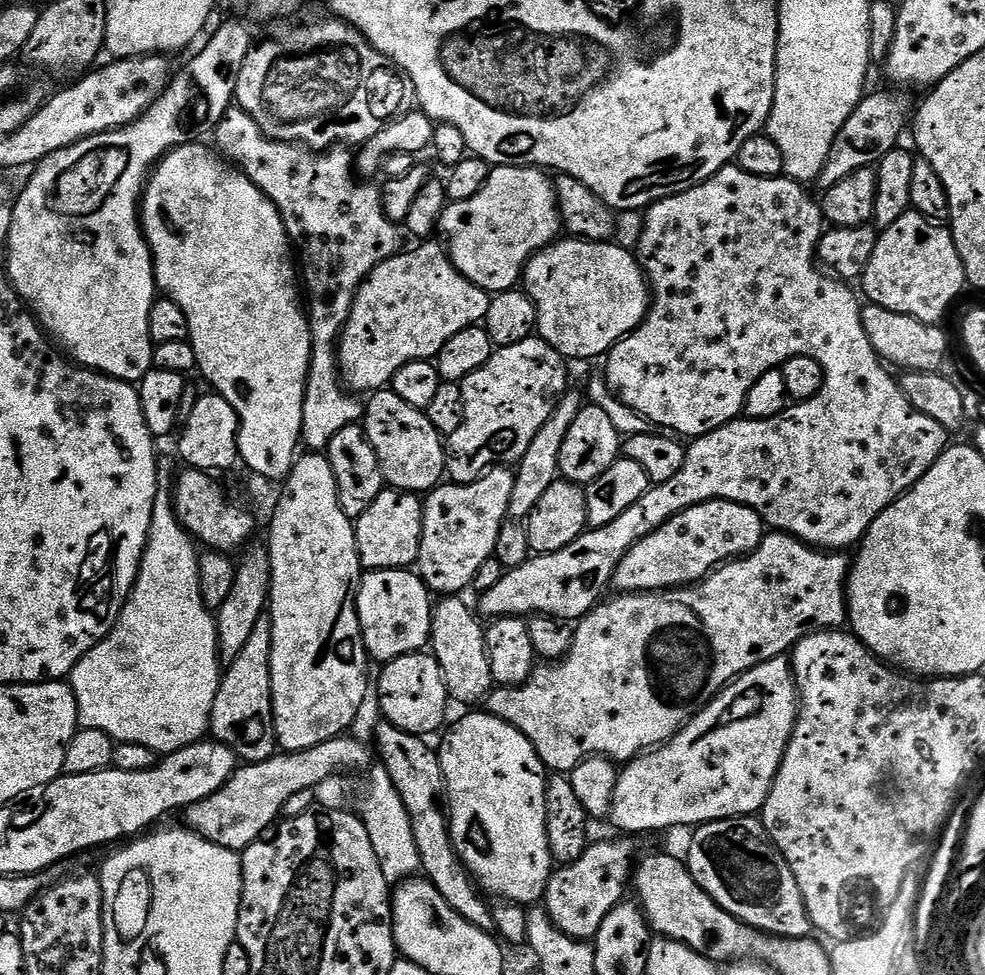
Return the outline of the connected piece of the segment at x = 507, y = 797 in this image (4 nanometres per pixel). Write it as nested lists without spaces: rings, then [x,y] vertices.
[[[487,710],[469,712],[472,713],[462,717],[452,729],[449,727],[443,733],[444,741],[438,744],[446,789],[448,829],[456,853],[472,879],[489,897],[497,896],[497,901],[521,906],[539,905],[554,871],[550,842],[546,842],[548,782],[545,766],[538,758],[534,746],[530,746],[526,734],[502,718],[491,716]]]

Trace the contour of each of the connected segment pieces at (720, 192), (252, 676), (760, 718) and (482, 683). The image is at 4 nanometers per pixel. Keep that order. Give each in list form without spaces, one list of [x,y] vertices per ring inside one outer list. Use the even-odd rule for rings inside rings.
[[[729,166],[729,167],[726,167],[726,168],[723,168],[723,169],[722,169],[722,170],[718,170],[718,171],[717,171],[717,172],[716,172],[716,173],[715,173],[715,174],[714,174],[714,175],[713,175],[713,176],[712,176],[712,179],[710,179],[710,180],[707,180],[707,181],[706,181],[706,182],[702,182],[702,183],[701,183],[701,184],[699,184],[699,185],[698,185],[698,186],[694,186],[694,187],[693,187],[693,188],[691,188],[691,189],[690,189],[690,190],[686,190],[686,191],[685,191],[685,192],[679,192],[679,193],[678,193],[678,195],[676,195],[676,196],[667,196],[667,197],[666,197],[666,198],[662,198],[662,199],[661,199],[661,200],[656,200],[656,201],[654,201],[654,203],[653,203],[653,204],[650,204],[650,205],[648,205],[648,207],[647,207],[647,209],[646,209],[646,211],[645,211],[645,212],[644,212],[644,225],[643,225],[643,226],[642,226],[642,232],[641,232],[641,234],[640,234],[640,243],[639,243],[639,244],[637,244],[637,245],[636,245],[636,247],[635,247],[635,249],[634,249],[634,252],[635,252],[635,255],[636,255],[636,256],[637,256],[637,257],[638,257],[638,259],[639,259],[639,263],[640,263],[640,266],[641,266],[641,267],[642,267],[642,268],[643,268],[643,271],[644,271],[644,277],[645,277],[645,279],[646,279],[646,280],[647,280],[647,281],[648,281],[648,287],[649,287],[649,289],[650,289],[650,291],[651,291],[651,304],[650,304],[650,305],[649,305],[649,307],[648,307],[648,312],[647,312],[647,313],[646,313],[646,314],[645,314],[645,318],[644,318],[644,320],[643,320],[643,321],[641,321],[641,323],[640,323],[640,325],[638,325],[638,326],[637,326],[637,328],[635,328],[635,329],[633,329],[633,331],[632,331],[632,332],[631,332],[631,333],[629,333],[629,335],[628,335],[628,336],[625,336],[625,337],[624,337],[624,338],[623,338],[623,339],[621,339],[621,340],[619,340],[619,341],[617,341],[617,343],[616,343],[616,344],[615,344],[615,345],[613,345],[613,347],[612,347],[612,348],[611,348],[611,349],[609,349],[609,351],[608,351],[608,352],[607,352],[607,353],[606,353],[606,359],[605,359],[605,360],[604,360],[604,361],[603,361],[603,363],[604,363],[604,362],[605,362],[605,364],[604,364],[604,365],[602,365],[602,371],[603,371],[603,374],[604,374],[604,381],[605,381],[605,383],[607,383],[607,384],[608,384],[608,388],[609,388],[609,390],[610,390],[610,391],[612,391],[612,393],[613,393],[613,395],[615,395],[615,396],[616,396],[616,397],[617,397],[617,399],[619,399],[619,400],[621,400],[621,401],[622,401],[622,403],[624,403],[624,404],[625,404],[625,405],[626,405],[626,406],[628,406],[628,407],[629,407],[629,408],[630,408],[630,410],[634,410],[634,411],[636,411],[636,412],[637,412],[637,414],[638,414],[638,415],[640,415],[640,416],[641,416],[641,418],[642,418],[642,419],[644,419],[644,420],[647,420],[647,421],[648,421],[648,423],[649,423],[649,425],[652,425],[652,426],[655,426],[655,427],[658,427],[658,428],[659,428],[659,429],[662,429],[662,430],[665,430],[665,431],[668,431],[668,432],[671,432],[671,433],[674,433],[674,434],[677,434],[677,435],[680,435],[680,436],[681,436],[681,437],[684,437],[684,436],[700,436],[700,437],[698,437],[698,438],[697,438],[697,440],[696,440],[696,444],[692,444],[692,445],[691,445],[691,444],[690,444],[690,443],[689,443],[689,444],[688,444],[688,445],[687,445],[687,448],[686,448],[686,451],[685,451],[685,454],[684,454],[684,465],[683,465],[683,466],[682,466],[682,470],[678,470],[678,474],[674,474],[674,478],[670,478],[670,482],[662,482],[662,483],[661,483],[661,484],[653,484],[653,485],[651,485],[651,487],[649,487],[649,490],[648,490],[648,492],[647,492],[647,493],[646,493],[646,494],[642,494],[642,498],[638,498],[638,502],[634,502],[634,506],[630,506],[630,510],[626,510],[626,511],[624,511],[624,512],[623,512],[623,513],[622,513],[622,514],[618,514],[618,518],[614,518],[614,522],[610,522],[610,523],[609,523],[609,524],[607,524],[607,525],[606,525],[606,526],[602,526],[602,527],[601,527],[601,528],[588,528],[588,529],[587,529],[587,530],[585,530],[585,532],[584,532],[584,533],[583,533],[583,534],[582,534],[582,535],[580,535],[580,536],[579,536],[579,537],[578,537],[578,539],[576,539],[576,540],[575,540],[575,541],[574,541],[574,542],[570,542],[570,546],[562,546],[562,550],[558,550],[558,551],[557,551],[557,552],[542,552],[542,553],[539,553],[539,554],[536,554],[536,555],[533,555],[533,556],[532,556],[532,557],[531,557],[531,558],[530,558],[530,559],[528,559],[528,560],[527,560],[527,561],[526,561],[526,562],[525,562],[525,564],[523,564],[523,565],[522,565],[522,566],[518,566],[518,567],[517,567],[517,568],[509,568],[509,569],[507,569],[507,571],[505,571],[505,573],[504,573],[504,577],[503,577],[503,578],[502,578],[502,582],[498,582],[498,583],[497,583],[497,584],[496,584],[496,585],[494,585],[494,586],[490,586],[490,590],[486,590],[486,591],[485,591],[485,592],[482,592],[482,593],[479,593],[479,596],[478,596],[478,600],[480,600],[480,608],[479,608],[479,607],[478,607],[478,612],[479,612],[479,615],[480,615],[480,616],[481,616],[481,617],[484,617],[484,618],[499,618],[499,617],[501,617],[501,616],[519,616],[519,617],[521,617],[521,618],[531,618],[531,617],[533,617],[533,616],[535,616],[535,615],[537,615],[537,614],[539,614],[539,615],[542,615],[542,616],[556,616],[556,617],[558,617],[558,619],[559,619],[559,620],[566,620],[566,621],[569,621],[569,622],[576,622],[576,621],[579,621],[579,619],[580,619],[580,617],[582,617],[582,616],[584,616],[584,615],[585,615],[585,614],[586,614],[586,613],[587,613],[587,612],[590,612],[590,611],[592,611],[592,609],[593,609],[593,608],[595,608],[595,607],[596,607],[596,605],[597,605],[597,604],[599,604],[599,603],[601,603],[601,600],[602,600],[602,597],[603,597],[603,596],[604,596],[604,595],[605,595],[605,593],[604,593],[604,594],[603,594],[603,592],[604,592],[604,587],[605,587],[605,588],[606,588],[606,589],[607,589],[607,588],[608,588],[608,587],[609,587],[609,585],[611,585],[611,583],[612,583],[612,573],[613,573],[613,572],[615,572],[615,571],[616,571],[616,564],[617,564],[617,563],[618,563],[618,562],[622,562],[622,558],[623,558],[623,557],[624,557],[624,556],[625,556],[625,555],[626,555],[626,554],[627,554],[627,553],[628,553],[628,551],[630,551],[630,550],[631,550],[631,548],[632,548],[632,547],[634,547],[634,546],[635,546],[635,544],[636,544],[636,543],[637,543],[637,542],[638,542],[638,541],[639,541],[639,540],[640,540],[640,539],[641,539],[641,538],[643,538],[643,536],[648,536],[648,535],[650,535],[650,534],[651,534],[651,533],[652,533],[652,532],[653,532],[653,531],[654,531],[654,530],[658,530],[658,529],[659,529],[659,528],[661,528],[661,527],[662,527],[662,526],[663,526],[663,524],[665,524],[665,523],[666,523],[666,521],[668,521],[668,520],[669,520],[669,519],[670,519],[670,518],[674,518],[674,517],[675,517],[675,516],[677,516],[677,515],[678,515],[678,514],[682,514],[682,510],[686,510],[686,509],[687,509],[687,508],[689,508],[689,507],[690,507],[690,506],[694,506],[694,505],[695,505],[695,504],[701,504],[701,503],[702,503],[702,502],[710,502],[710,501],[711,501],[711,500],[729,500],[729,501],[730,501],[730,502],[738,502],[738,503],[739,503],[739,504],[741,504],[741,505],[742,505],[742,506],[746,506],[746,507],[747,507],[747,508],[753,508],[753,509],[754,509],[754,510],[755,510],[755,511],[756,511],[756,512],[757,512],[757,513],[758,513],[758,515],[759,515],[759,516],[760,516],[760,519],[761,519],[761,520],[763,520],[763,521],[764,521],[764,523],[765,523],[765,525],[767,525],[767,527],[768,527],[768,528],[769,528],[769,529],[772,529],[772,530],[775,530],[775,531],[778,531],[778,532],[787,532],[787,533],[788,533],[788,535],[790,535],[790,536],[794,536],[794,537],[796,537],[796,539],[798,539],[798,540],[803,540],[803,541],[804,541],[804,543],[805,543],[805,544],[810,544],[810,545],[812,545],[812,547],[814,547],[814,548],[819,548],[819,549],[821,549],[821,550],[848,550],[848,549],[844,549],[844,548],[848,548],[848,547],[850,547],[850,546],[851,546],[851,544],[852,544],[852,547],[853,547],[853,546],[856,546],[856,545],[859,545],[859,543],[860,543],[860,541],[861,541],[861,540],[863,540],[863,539],[864,539],[864,535],[865,535],[865,534],[866,534],[866,533],[868,533],[868,528],[869,528],[869,527],[870,527],[870,525],[871,525],[871,524],[872,524],[872,523],[873,523],[873,522],[874,522],[874,518],[878,518],[878,514],[882,514],[882,510],[886,510],[886,506],[890,506],[890,505],[891,505],[891,504],[892,504],[892,503],[894,503],[894,502],[895,502],[895,500],[897,500],[897,498],[898,498],[898,497],[900,497],[900,495],[902,495],[902,493],[903,493],[903,492],[905,492],[905,490],[907,490],[907,489],[908,489],[908,488],[912,488],[912,487],[913,487],[913,486],[914,486],[914,482],[918,482],[918,478],[922,478],[922,474],[926,474],[926,470],[930,470],[930,466],[934,466],[934,462],[938,462],[938,458],[939,458],[939,457],[940,457],[940,455],[941,455],[941,454],[943,454],[943,453],[944,453],[944,449],[945,449],[945,448],[947,448],[947,447],[949,447],[949,444],[950,444],[950,433],[948,433],[948,432],[947,432],[947,430],[945,430],[945,429],[944,429],[944,428],[943,428],[943,427],[942,427],[942,426],[938,426],[938,422],[934,422],[934,418],[926,418],[926,414],[922,414],[922,413],[921,413],[921,412],[919,412],[919,411],[918,411],[918,410],[914,410],[914,406],[910,406],[910,402],[909,402],[909,401],[908,401],[908,399],[907,399],[907,398],[906,398],[906,394],[902,394],[902,390],[901,390],[901,389],[900,389],[900,382],[899,382],[899,379],[897,379],[897,377],[896,377],[896,376],[895,376],[895,375],[894,375],[894,376],[893,376],[893,377],[892,377],[892,376],[891,376],[891,374],[892,374],[892,375],[893,375],[893,373],[892,373],[892,372],[891,372],[891,371],[889,371],[889,369],[888,369],[888,368],[887,368],[887,367],[885,367],[885,365],[884,365],[884,364],[883,364],[883,363],[882,363],[882,361],[881,361],[881,359],[880,359],[880,357],[879,357],[879,356],[877,356],[877,355],[876,355],[876,351],[875,351],[875,350],[874,350],[874,346],[870,346],[870,338],[866,338],[866,330],[865,330],[865,329],[864,329],[864,327],[863,327],[863,326],[862,326],[862,314],[861,314],[861,313],[860,313],[860,310],[861,310],[861,307],[862,307],[862,304],[861,304],[861,301],[859,301],[859,302],[858,302],[858,301],[856,301],[856,296],[855,296],[855,294],[854,294],[854,293],[852,293],[852,292],[851,292],[851,290],[850,290],[850,289],[848,289],[848,288],[851,288],[851,287],[849,287],[849,285],[848,285],[848,284],[847,284],[847,283],[845,283],[845,281],[843,281],[843,280],[841,280],[841,279],[839,279],[839,278],[837,278],[837,277],[835,277],[835,276],[833,276],[833,275],[831,275],[831,274],[829,274],[829,273],[828,273],[828,272],[827,272],[827,271],[824,271],[824,270],[821,270],[821,269],[820,269],[820,268],[819,268],[819,267],[818,267],[818,245],[819,245],[819,242],[820,242],[820,238],[821,238],[821,236],[823,236],[823,235],[824,235],[824,233],[825,233],[825,231],[826,231],[826,221],[825,221],[825,219],[824,219],[824,209],[823,209],[823,207],[821,207],[821,205],[820,205],[820,204],[819,204],[819,203],[817,203],[817,201],[816,201],[816,204],[815,204],[815,202],[814,202],[814,201],[812,201],[812,196],[811,196],[811,194],[810,194],[810,193],[808,193],[808,192],[807,192],[807,190],[806,190],[806,189],[804,189],[804,188],[807,188],[807,187],[805,187],[805,185],[804,185],[804,184],[803,184],[803,183],[801,183],[801,181],[799,181],[799,180],[790,180],[790,179],[787,179],[787,178],[762,178],[762,177],[761,177],[761,176],[752,176],[752,175],[750,175],[750,173],[748,173],[748,172],[747,172],[747,171],[746,171],[746,170],[742,170],[742,169],[741,169],[741,168],[740,168],[740,167],[739,167],[739,166]],[[792,357],[810,357],[810,358],[814,358],[814,359],[815,359],[815,360],[819,360],[819,361],[821,361],[821,362],[829,362],[829,361],[828,361],[828,360],[844,360],[844,364],[840,364],[840,365],[838,365],[838,366],[837,366],[837,368],[831,368],[831,366],[828,366],[828,367],[825,367],[825,370],[824,370],[824,385],[823,385],[823,386],[822,386],[822,390],[818,390],[818,394],[817,394],[817,395],[816,395],[816,396],[815,396],[815,397],[814,397],[814,398],[810,398],[810,399],[809,399],[809,400],[801,400],[801,401],[799,401],[799,402],[796,402],[796,403],[793,403],[793,404],[792,404],[792,405],[791,405],[791,406],[790,406],[790,407],[788,407],[788,408],[786,408],[786,409],[785,409],[785,410],[784,410],[784,411],[782,411],[782,412],[780,412],[780,413],[778,413],[778,415],[777,415],[777,416],[775,416],[775,417],[774,417],[774,418],[770,418],[770,419],[769,419],[769,420],[749,420],[749,419],[747,419],[747,418],[739,418],[739,419],[740,419],[740,420],[732,420],[732,421],[730,421],[730,420],[731,420],[731,419],[732,419],[732,418],[734,418],[734,417],[736,417],[736,416],[738,416],[738,417],[739,417],[739,414],[740,414],[740,413],[741,413],[741,412],[742,412],[742,411],[743,411],[743,409],[744,409],[744,404],[745,404],[745,400],[746,400],[746,394],[748,394],[748,393],[749,393],[749,390],[750,390],[750,387],[752,387],[752,386],[754,386],[754,382],[758,382],[758,378],[760,378],[760,377],[762,377],[762,376],[763,376],[763,375],[764,375],[764,374],[766,374],[766,373],[768,373],[768,372],[769,372],[769,371],[770,371],[770,370],[771,370],[771,369],[774,369],[774,368],[780,368],[780,367],[783,367],[783,364],[784,364],[784,363],[785,363],[785,362],[786,362],[786,361],[788,361],[788,360],[789,360],[789,359],[790,359],[790,358],[792,358]]]
[[[272,617],[258,618],[246,646],[220,678],[218,694],[212,697],[211,735],[216,743],[230,746],[241,761],[257,764],[277,751],[276,727],[272,717]]]
[[[787,655],[775,656],[772,660],[762,662],[754,666],[749,672],[744,672],[740,677],[727,688],[719,692],[711,702],[679,732],[674,733],[670,739],[660,745],[659,748],[643,753],[635,760],[627,761],[619,769],[620,777],[614,786],[614,802],[612,803],[612,814],[610,823],[616,828],[621,828],[621,833],[636,834],[632,832],[664,832],[667,828],[688,828],[709,824],[715,820],[725,820],[735,816],[756,816],[761,811],[766,802],[766,798],[772,793],[772,783],[780,769],[782,758],[786,754],[786,746],[792,737],[792,731],[796,725],[796,713],[798,711],[798,693],[796,690],[796,680],[792,676],[792,665]]]
[[[459,595],[450,596],[441,599],[439,603],[432,609],[432,638],[430,641],[431,655],[436,657],[438,666],[444,675],[446,682],[446,690],[449,697],[453,701],[456,700],[460,704],[472,704],[468,706],[476,706],[479,702],[487,701],[488,695],[493,690],[492,675],[490,674],[490,658],[486,654],[486,642],[484,634],[486,631],[485,625],[482,623],[481,617],[475,611],[468,609],[468,604]]]

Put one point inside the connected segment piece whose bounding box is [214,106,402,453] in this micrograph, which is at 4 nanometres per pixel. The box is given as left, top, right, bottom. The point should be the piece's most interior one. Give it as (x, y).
(340, 226)

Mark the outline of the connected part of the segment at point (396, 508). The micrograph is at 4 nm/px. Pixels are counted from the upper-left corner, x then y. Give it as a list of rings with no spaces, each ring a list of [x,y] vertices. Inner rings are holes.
[[[395,490],[380,492],[378,498],[370,502],[368,509],[354,520],[361,569],[411,569],[420,558],[423,517],[424,502],[417,493]]]

